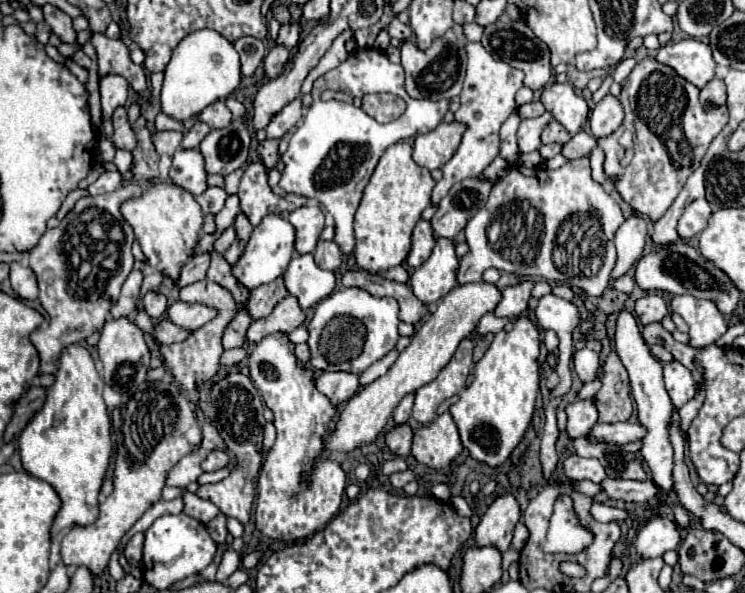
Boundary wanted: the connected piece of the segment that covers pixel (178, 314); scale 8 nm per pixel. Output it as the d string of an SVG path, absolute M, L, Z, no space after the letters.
M174 302L168 308L168 318L172 322L178 322L178 326L186 326L190 332L202 328L208 324L212 318L218 316L218 310L206 304L190 304L190 302Z

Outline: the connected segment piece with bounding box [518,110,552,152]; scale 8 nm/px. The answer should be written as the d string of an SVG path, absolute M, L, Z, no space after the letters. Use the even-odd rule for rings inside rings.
M546 110L542 116L536 116L536 118L520 122L520 128L518 128L520 152L534 152L534 150L538 150L542 146L540 134L548 126L550 120L552 120L552 114Z

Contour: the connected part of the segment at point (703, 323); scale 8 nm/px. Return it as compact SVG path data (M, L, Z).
M690 294L674 296L670 302L672 312L680 314L690 326L690 346L706 348L714 344L728 328L724 314L712 300L700 300Z

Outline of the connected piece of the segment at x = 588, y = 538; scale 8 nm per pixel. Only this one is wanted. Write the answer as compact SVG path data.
M560 494L554 502L548 536L542 550L546 554L578 554L586 550L592 540L594 534L580 524L572 506L572 498L568 494Z

